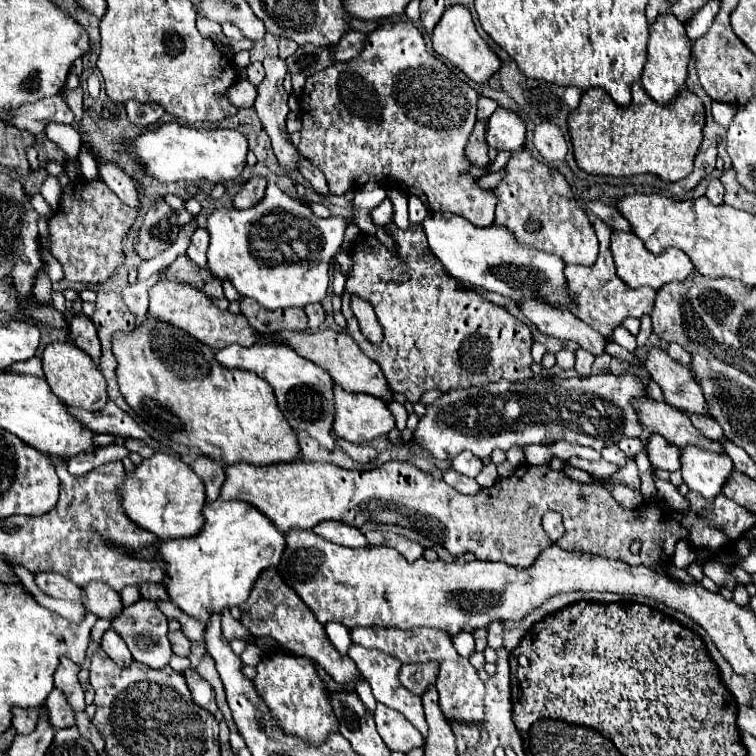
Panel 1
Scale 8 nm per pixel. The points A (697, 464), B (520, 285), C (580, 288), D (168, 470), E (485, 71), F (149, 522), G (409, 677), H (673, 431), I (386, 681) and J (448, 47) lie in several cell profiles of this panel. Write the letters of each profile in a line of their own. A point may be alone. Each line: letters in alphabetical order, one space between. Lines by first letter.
A
B
C
D F
E J
G
H
I

